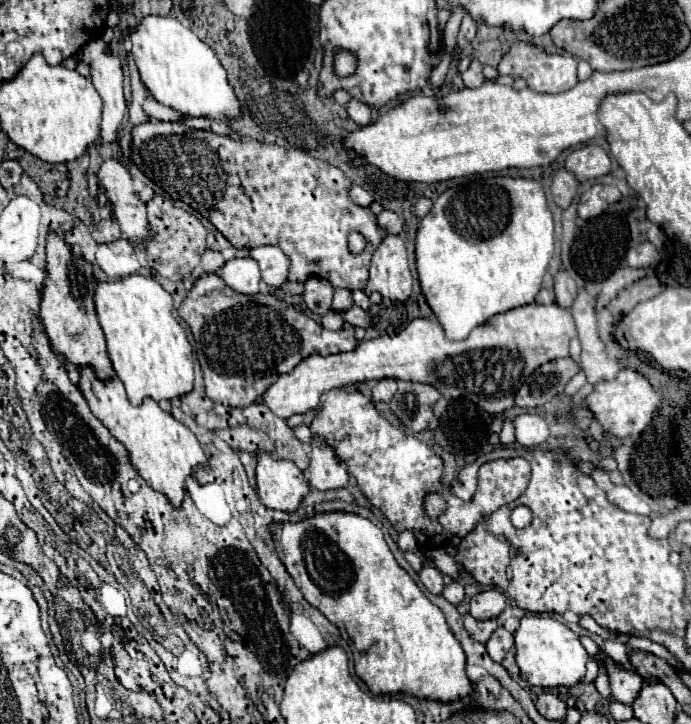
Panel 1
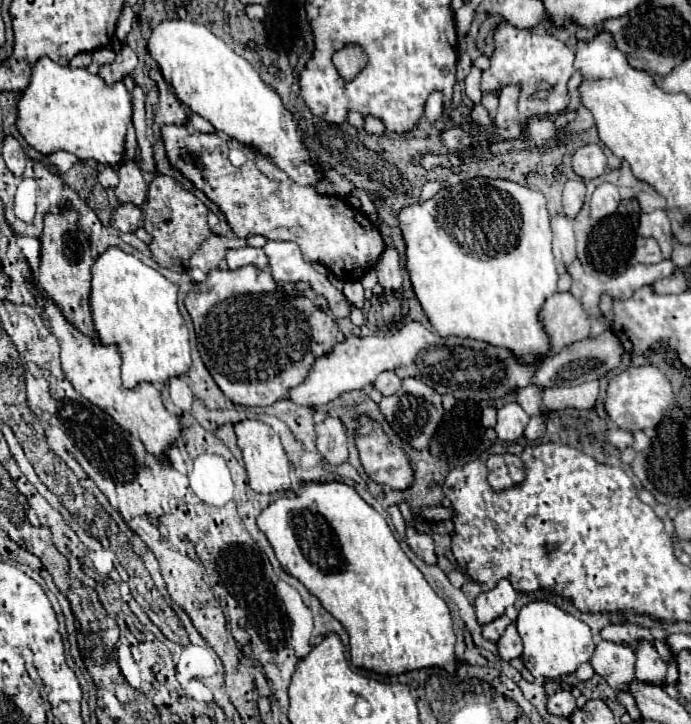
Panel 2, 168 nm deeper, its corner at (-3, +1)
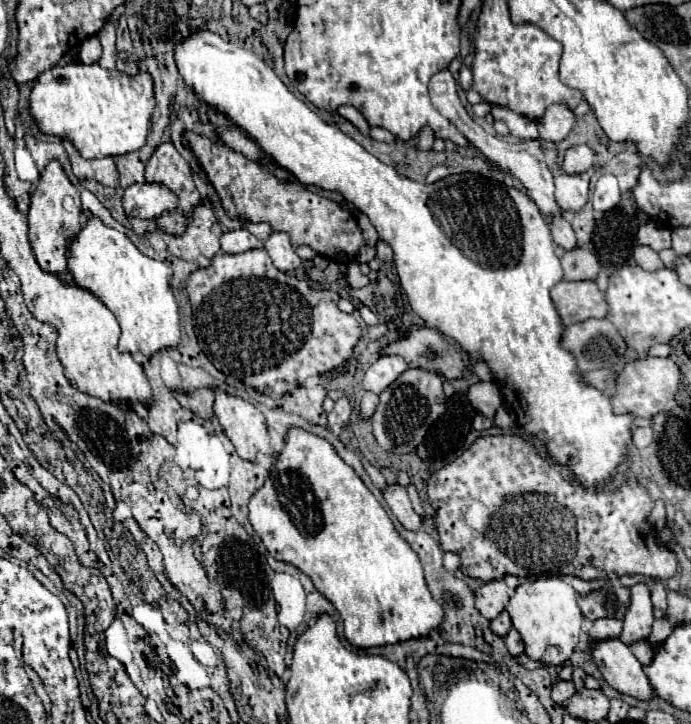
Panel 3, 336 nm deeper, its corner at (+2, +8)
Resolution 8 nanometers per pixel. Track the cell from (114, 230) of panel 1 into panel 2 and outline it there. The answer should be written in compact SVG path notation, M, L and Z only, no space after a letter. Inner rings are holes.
M120 205L120 207L114 211L110 223L112 223L112 227L118 229L120 233L136 231L138 227L144 225L144 221L142 221L142 211L140 211L138 207L134 207L134 205Z

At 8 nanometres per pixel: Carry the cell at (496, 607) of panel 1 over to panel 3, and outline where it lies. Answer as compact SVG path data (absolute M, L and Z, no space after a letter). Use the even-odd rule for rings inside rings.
M491 580L475 592L475 608L489 620L495 620L509 602L509 588L503 580Z

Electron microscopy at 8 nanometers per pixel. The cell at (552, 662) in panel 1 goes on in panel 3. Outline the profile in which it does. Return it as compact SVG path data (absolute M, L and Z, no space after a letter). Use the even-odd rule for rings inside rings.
M559 576L527 580L517 586L507 604L507 612L511 614L513 626L525 640L525 654L531 660L539 660L545 666L559 666L571 658L581 636L583 614L577 604L575 590Z

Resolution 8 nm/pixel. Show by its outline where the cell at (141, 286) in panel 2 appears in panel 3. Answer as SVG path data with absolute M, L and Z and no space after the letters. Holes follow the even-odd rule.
M97 216L89 218L67 244L67 264L73 280L89 288L119 320L121 352L149 358L161 348L179 344L179 312L169 286L173 272L165 262L141 254L127 234L105 226Z

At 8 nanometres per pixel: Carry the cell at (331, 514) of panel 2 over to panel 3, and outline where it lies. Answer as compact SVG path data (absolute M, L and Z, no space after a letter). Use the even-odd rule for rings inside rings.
M289 428L287 430L287 438L285 438L285 448L273 456L273 468L265 480L265 484L251 496L249 500L249 522L253 526L253 530L257 532L257 536L263 540L267 552L281 560L281 562L289 562L293 566L297 566L301 572L305 572L315 588L327 598L331 600L331 604L337 608L337 612L341 614L343 618L343 624L345 624L345 638L357 646L357 648L371 648L371 646L383 646L383 644L395 644L395 642L403 642L403 640L409 640L409 638L419 638L419 636L427 636L431 630L439 628L441 620L443 620L443 612L441 612L441 606L429 596L429 588L425 584L425 578L423 578L423 568L421 568L421 562L419 562L419 556L411 550L411 546L399 536L399 532L395 530L391 518L387 516L385 508L377 502L377 498L369 492L369 488L361 482L361 478L355 474L355 470L345 464L341 460L341 456L337 454L335 446L329 444L325 438L321 436L315 436L303 428Z

